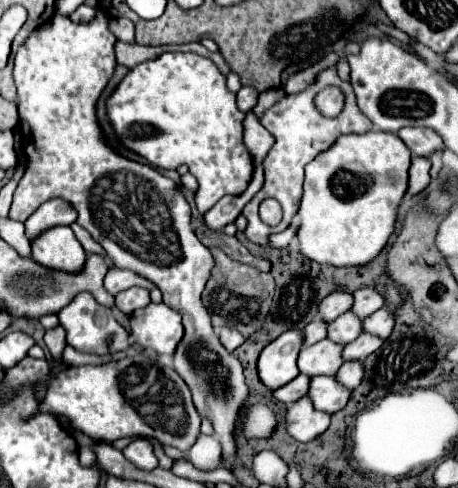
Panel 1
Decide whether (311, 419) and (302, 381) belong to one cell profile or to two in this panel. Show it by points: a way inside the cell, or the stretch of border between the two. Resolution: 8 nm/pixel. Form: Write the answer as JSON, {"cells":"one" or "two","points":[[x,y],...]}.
{"cells":"two","points":[[288,406],[292,405],[294,402],[296,402],[296,400],[301,400],[306,395]]}

